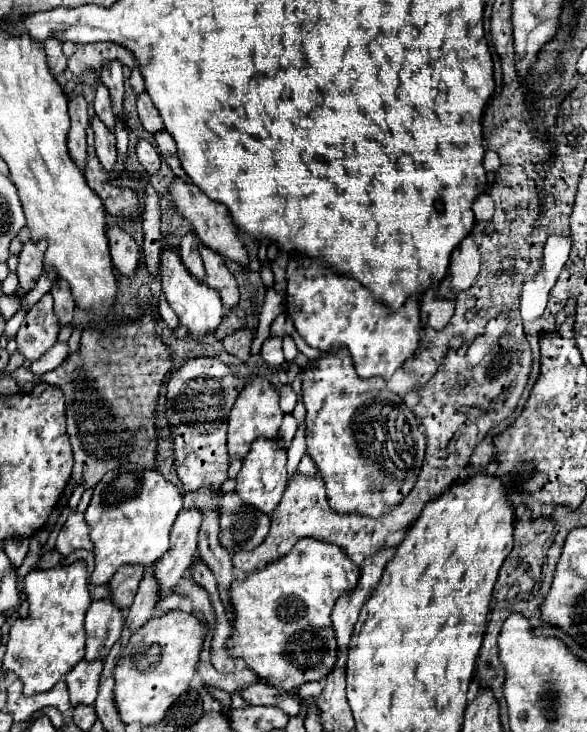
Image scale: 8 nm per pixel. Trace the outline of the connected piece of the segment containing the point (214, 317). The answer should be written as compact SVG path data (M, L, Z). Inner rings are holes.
M171 250L163 252L161 280L163 280L163 294L169 302L169 306L175 310L175 314L179 318L179 326L185 326L193 340L201 340L219 328L219 324L223 320L221 296L215 290L207 288L203 282L193 280L193 276L189 276L189 272L185 272L185 266L181 264L177 252L171 252Z

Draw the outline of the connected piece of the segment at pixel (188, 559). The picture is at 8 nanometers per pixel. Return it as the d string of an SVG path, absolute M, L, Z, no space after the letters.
M181 508L173 530L171 546L155 564L155 580L159 584L159 600L167 598L197 554L197 532L201 526L201 512L197 508Z

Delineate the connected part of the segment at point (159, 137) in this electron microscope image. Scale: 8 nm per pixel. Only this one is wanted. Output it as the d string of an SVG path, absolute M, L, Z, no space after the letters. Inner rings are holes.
M159 130L159 132L153 134L153 138L155 138L155 142L157 142L157 146L159 146L159 150L161 150L165 162L167 162L169 168L173 170L173 174L175 174L175 176L181 176L181 178L187 178L185 172L183 172L183 168L181 168L181 164L179 164L173 136L169 136L167 130Z

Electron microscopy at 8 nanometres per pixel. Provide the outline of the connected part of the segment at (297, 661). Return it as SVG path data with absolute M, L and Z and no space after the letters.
M313 538L299 540L281 560L275 560L261 572L249 574L245 580L233 582L231 602L235 608L235 624L229 638L231 654L235 658L243 658L261 680L279 690L297 690L305 682L323 680L333 670L337 660L337 640L331 624L331 610L339 596L357 588L359 576L359 566L353 564L335 544L325 544Z

